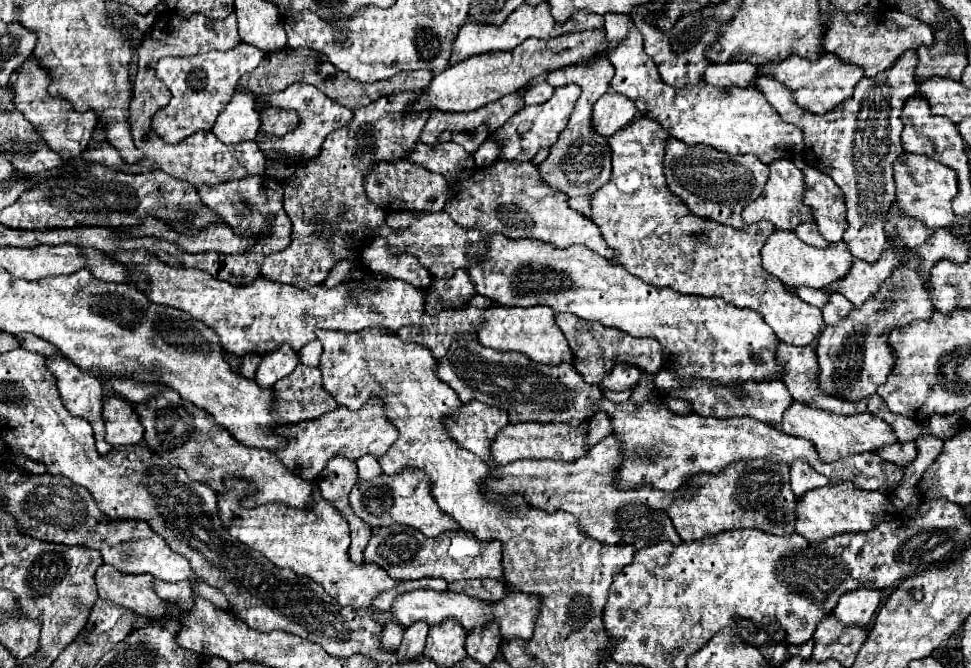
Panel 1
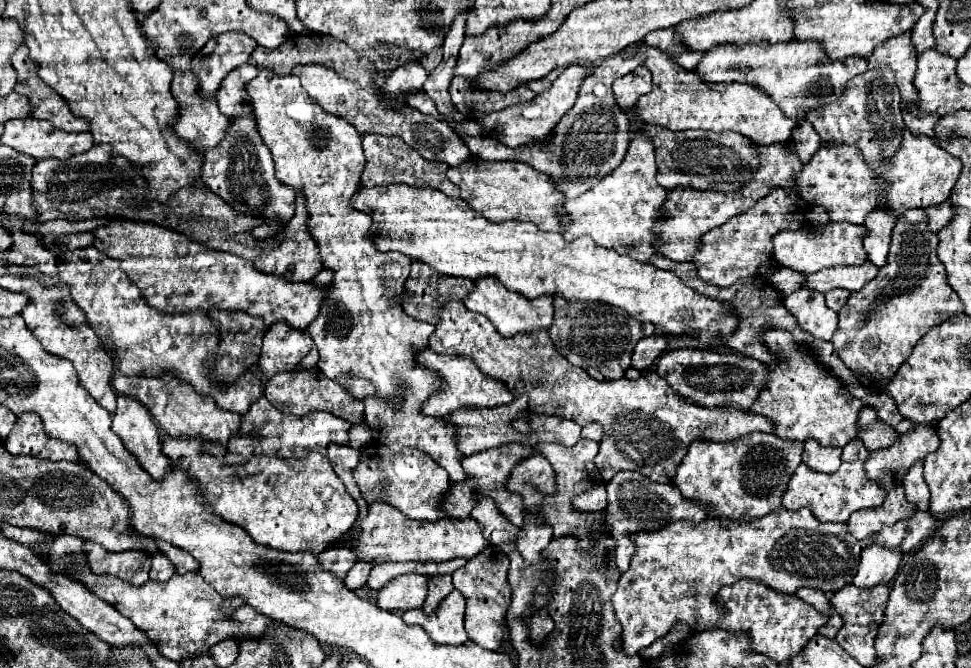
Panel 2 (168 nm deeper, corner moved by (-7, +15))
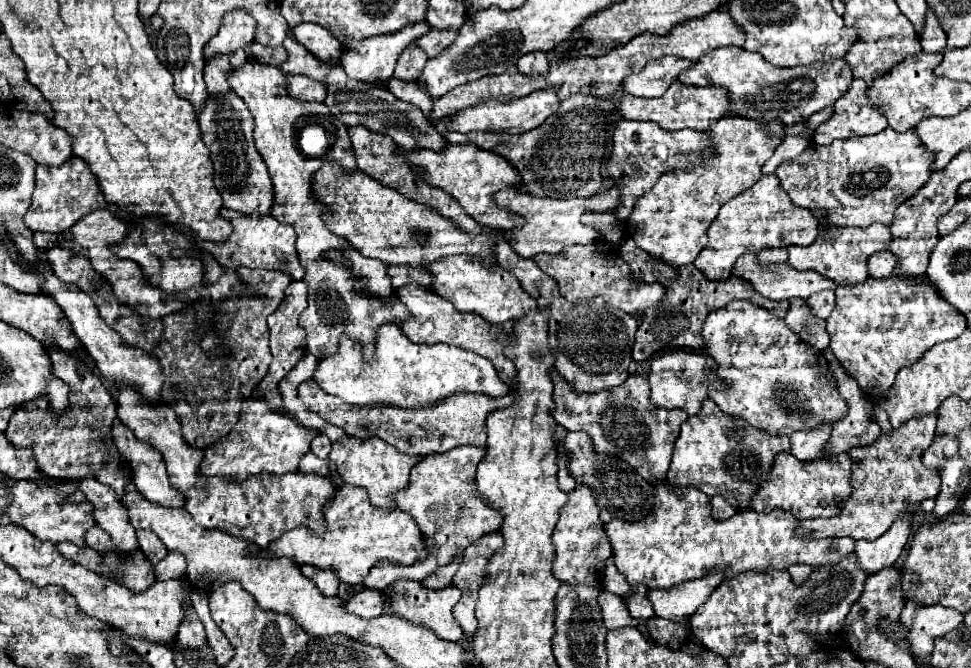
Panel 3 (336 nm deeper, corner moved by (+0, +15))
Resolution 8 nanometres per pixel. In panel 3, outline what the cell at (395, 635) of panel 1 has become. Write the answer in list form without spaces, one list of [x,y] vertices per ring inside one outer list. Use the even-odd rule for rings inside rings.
[[[410,579],[394,581],[394,585],[390,585],[388,589],[392,595],[392,609],[396,611],[396,615],[400,615],[416,625],[432,629],[440,639],[446,639],[446,641],[460,641],[464,637],[460,625],[454,621],[454,615],[452,615],[452,607],[460,599],[460,589],[446,587],[446,589],[434,591],[434,589],[422,587],[422,583],[418,583],[418,581],[410,581]]]

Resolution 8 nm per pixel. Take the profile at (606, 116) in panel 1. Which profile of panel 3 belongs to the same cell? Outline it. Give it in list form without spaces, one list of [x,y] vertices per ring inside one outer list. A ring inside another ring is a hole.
[[[662,57],[662,61],[652,61],[642,69],[642,73],[634,73],[634,77],[626,77],[622,83],[622,91],[636,97],[660,97],[666,93],[670,83],[678,79],[680,71],[690,67],[692,61]]]

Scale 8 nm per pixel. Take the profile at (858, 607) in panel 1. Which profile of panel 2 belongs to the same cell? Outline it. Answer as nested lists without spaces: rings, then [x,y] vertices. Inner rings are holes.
[[[871,543],[869,547],[865,547],[865,551],[861,551],[861,561],[857,575],[853,577],[853,585],[871,589],[879,583],[891,583],[899,569],[901,557],[901,549],[889,549],[879,543]]]

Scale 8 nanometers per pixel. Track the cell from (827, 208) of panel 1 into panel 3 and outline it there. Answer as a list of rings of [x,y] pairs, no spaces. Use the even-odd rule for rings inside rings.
[[[884,129],[878,135],[858,137],[848,141],[834,141],[826,147],[810,145],[798,159],[784,161],[776,169],[776,177],[780,179],[784,191],[790,195],[796,207],[810,209],[814,217],[818,217],[820,225],[834,225],[834,227],[868,227],[872,223],[890,225],[894,211],[902,205],[902,201],[910,199],[928,177],[934,173],[930,165],[934,163],[934,153],[930,153],[922,143],[914,129],[898,133],[894,129]]]

